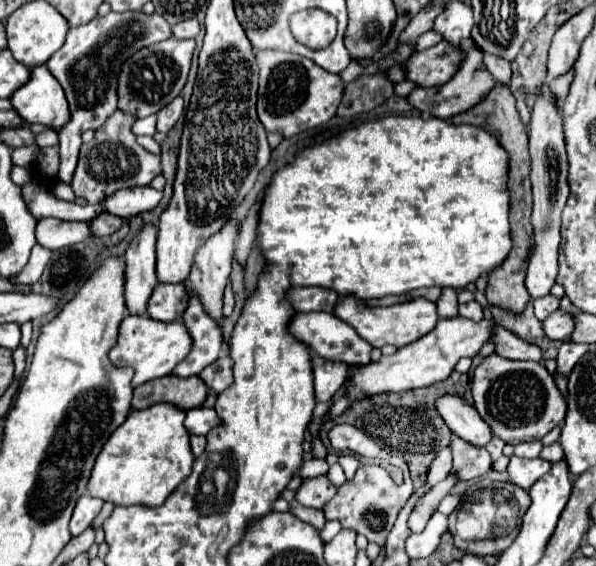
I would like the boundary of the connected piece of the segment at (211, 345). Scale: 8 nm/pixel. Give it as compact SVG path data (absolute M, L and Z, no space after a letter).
M190 296L190 306L184 312L184 322L192 334L192 352L174 368L172 374L176 376L198 376L206 366L216 362L220 358L220 344L222 344L222 334L216 326L214 320L210 320L204 310L200 308L200 302L196 296Z

